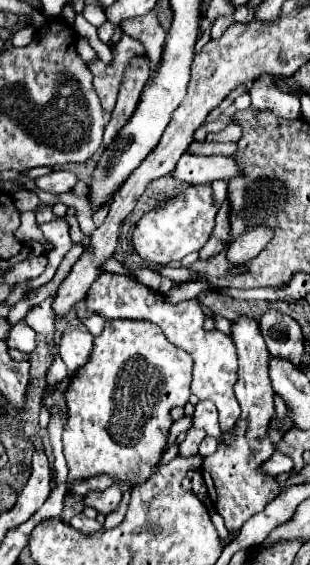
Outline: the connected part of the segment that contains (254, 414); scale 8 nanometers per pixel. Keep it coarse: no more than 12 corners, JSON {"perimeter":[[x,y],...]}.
{"perimeter":[[255,319],[231,321],[241,421],[203,459],[225,527],[263,511],[281,487],[261,471],[275,445],[269,351]]}

